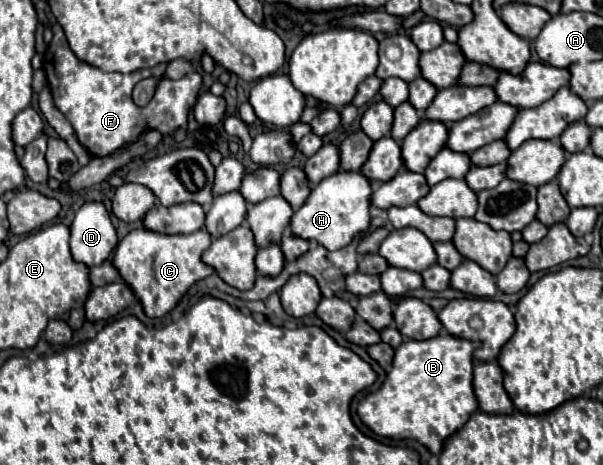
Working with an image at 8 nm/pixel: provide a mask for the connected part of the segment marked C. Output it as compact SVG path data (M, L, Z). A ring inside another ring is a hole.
M145 229L131 231L113 251L113 267L119 271L121 279L131 287L135 297L141 301L147 317L163 317L169 313L187 289L209 277L213 269L203 265L201 255L211 245L211 237L205 229L199 229L189 235L161 235Z

